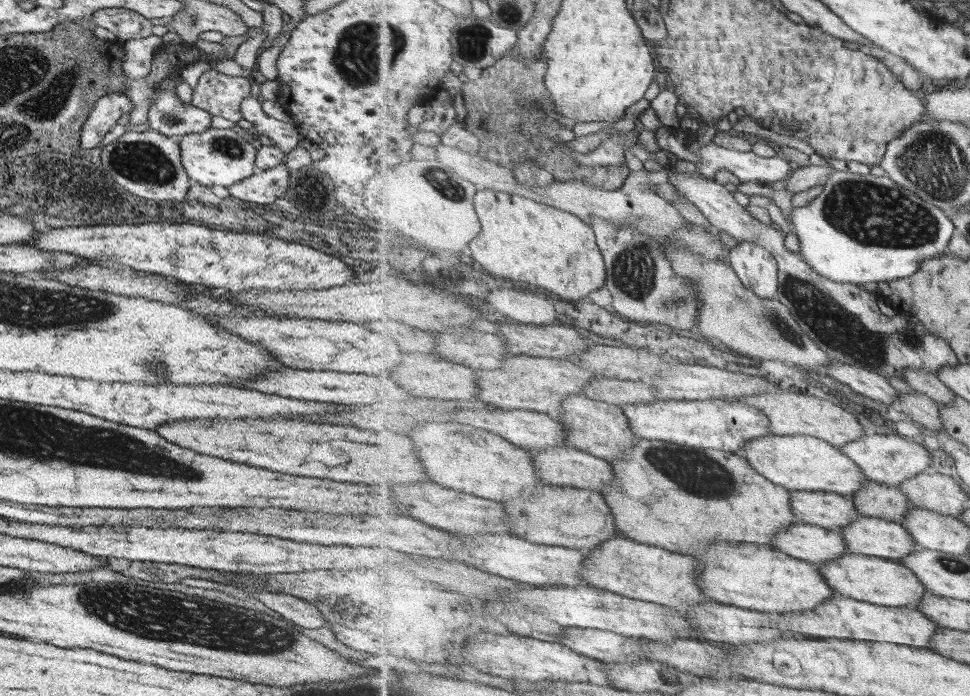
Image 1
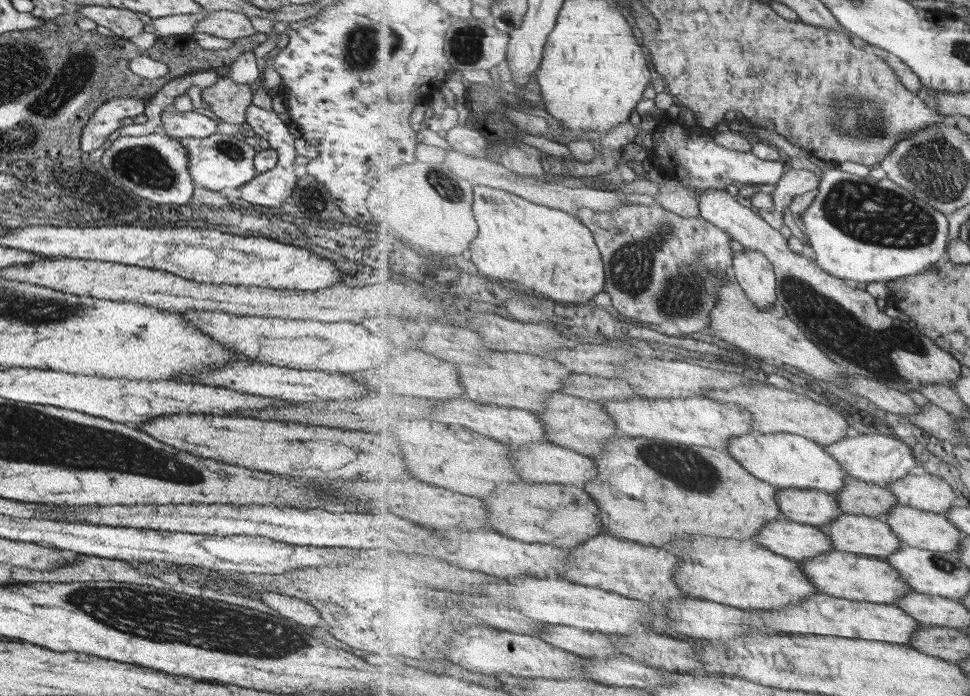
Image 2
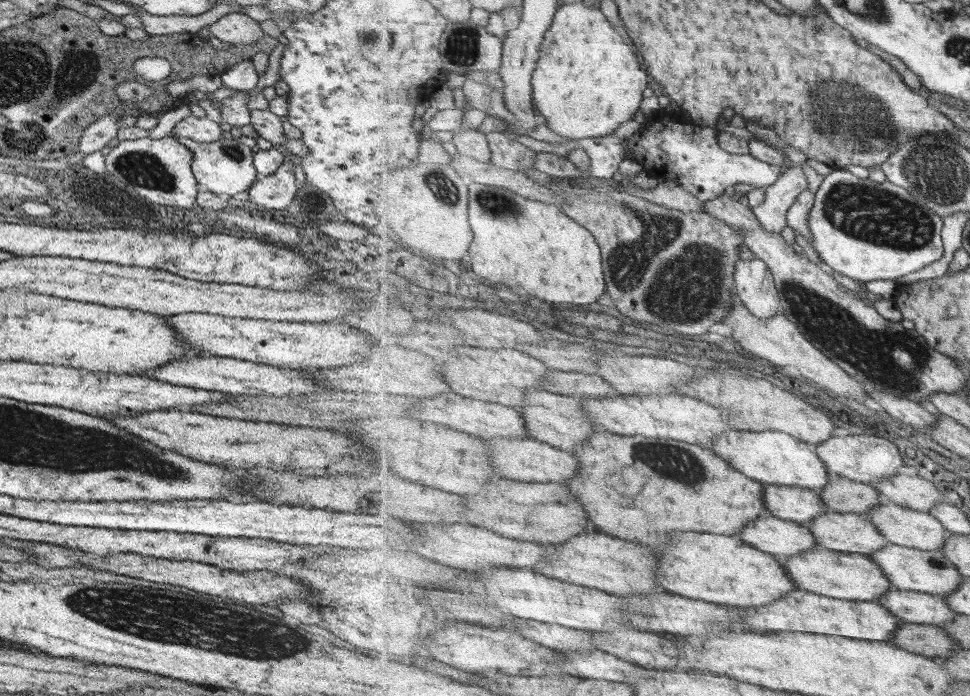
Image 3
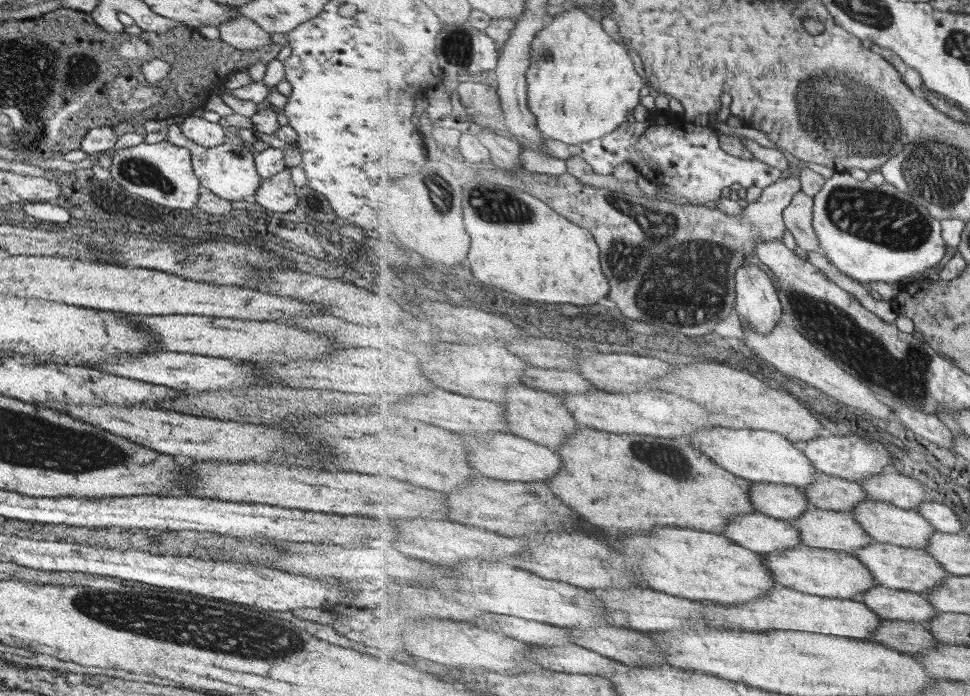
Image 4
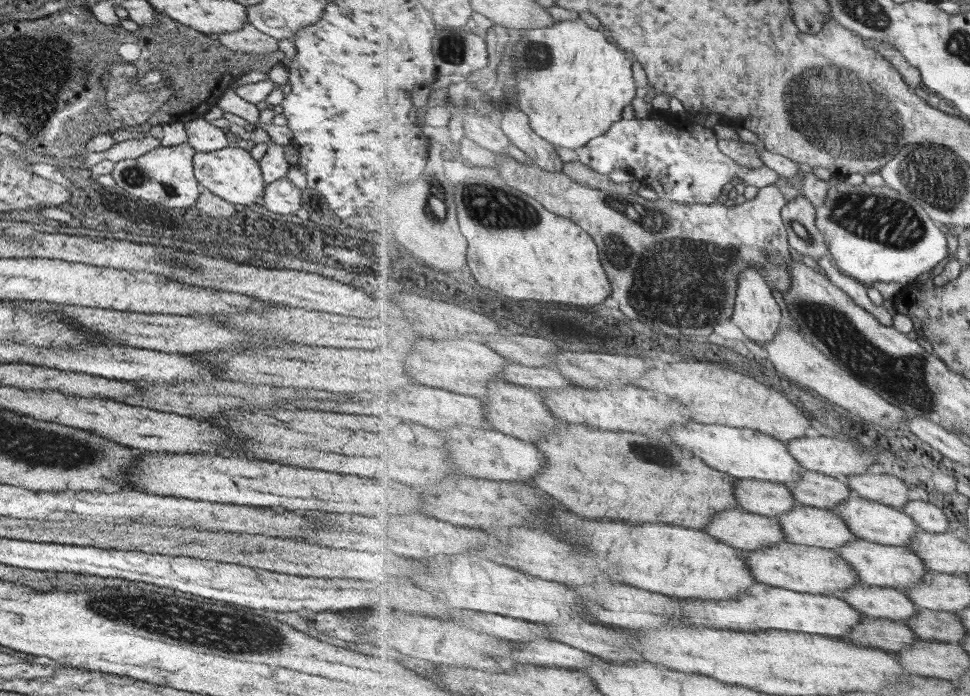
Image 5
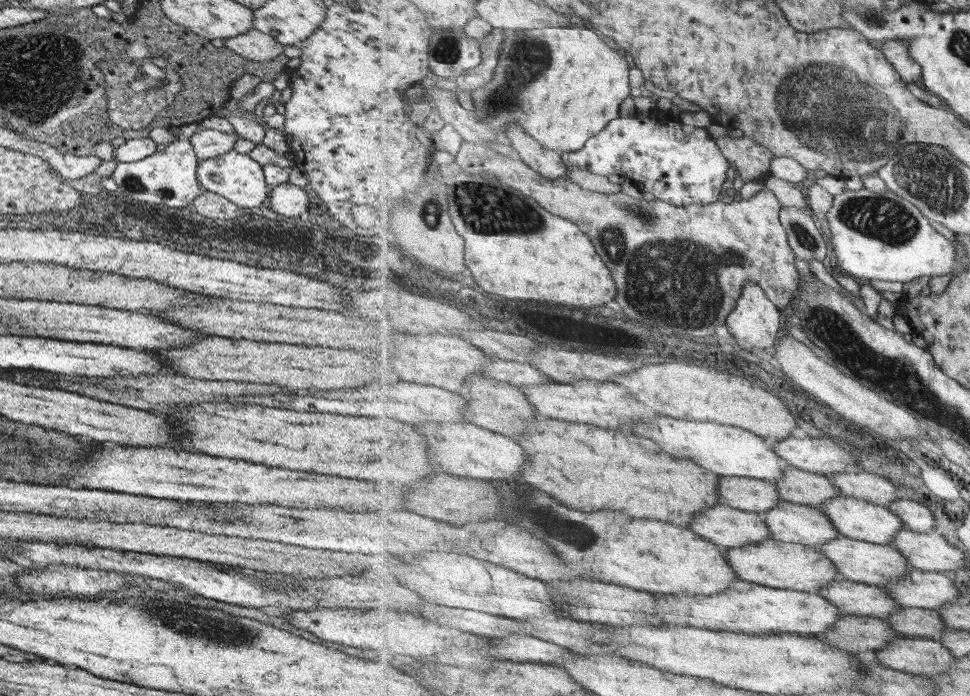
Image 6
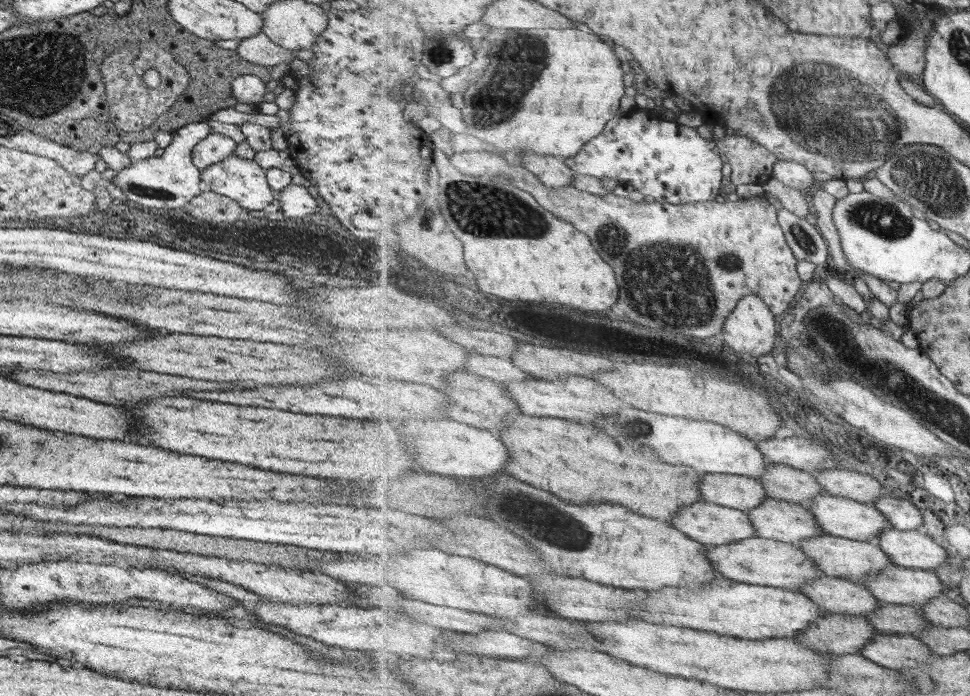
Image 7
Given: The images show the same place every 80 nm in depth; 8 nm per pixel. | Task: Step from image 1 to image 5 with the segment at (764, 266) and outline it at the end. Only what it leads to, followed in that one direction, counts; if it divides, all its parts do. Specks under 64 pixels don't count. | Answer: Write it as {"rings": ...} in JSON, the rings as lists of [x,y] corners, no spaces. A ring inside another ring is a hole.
{"rings":[[[749,268],[738,284],[736,307],[731,320],[749,340],[768,343],[781,328],[781,306],[770,284],[758,270]]]}

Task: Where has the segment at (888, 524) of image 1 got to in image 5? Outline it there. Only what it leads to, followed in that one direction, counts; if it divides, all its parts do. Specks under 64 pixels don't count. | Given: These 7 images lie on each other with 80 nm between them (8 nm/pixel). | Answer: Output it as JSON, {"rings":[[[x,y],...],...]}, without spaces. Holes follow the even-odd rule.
{"rings":[[[799,504],[777,518],[786,534],[785,541],[790,543],[837,549],[858,539],[847,521],[832,509]]]}

